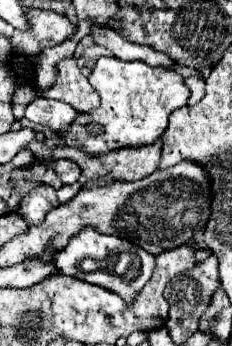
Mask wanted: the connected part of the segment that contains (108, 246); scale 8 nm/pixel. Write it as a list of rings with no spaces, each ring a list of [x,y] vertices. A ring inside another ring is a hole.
[[[85,226],[77,236],[73,236],[65,246],[65,250],[57,252],[55,260],[55,266],[61,272],[77,276],[79,280],[85,280],[89,284],[111,288],[113,292],[125,296],[127,300],[133,300],[133,296],[145,286],[145,282],[153,274],[153,264],[155,264],[153,254],[145,252],[143,248],[137,248],[133,242],[125,238],[101,234],[93,226]]]

